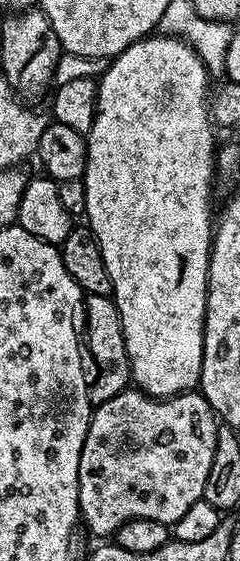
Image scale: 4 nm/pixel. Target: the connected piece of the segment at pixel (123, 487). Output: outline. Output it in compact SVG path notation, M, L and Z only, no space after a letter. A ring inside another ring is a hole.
M127 387L120 395L112 395L91 412L88 435L80 451L78 512L84 525L98 539L113 538L125 521L159 521L173 526L192 503L202 500L219 428L214 408L198 391L163 399L149 397L137 387Z

